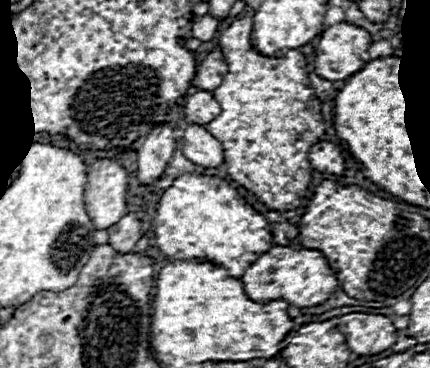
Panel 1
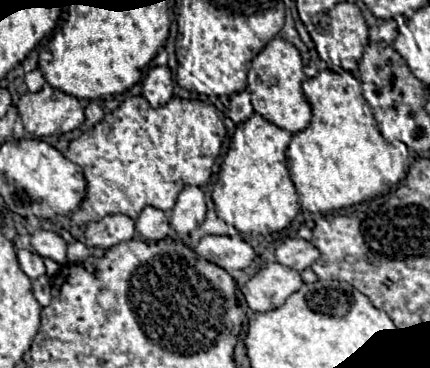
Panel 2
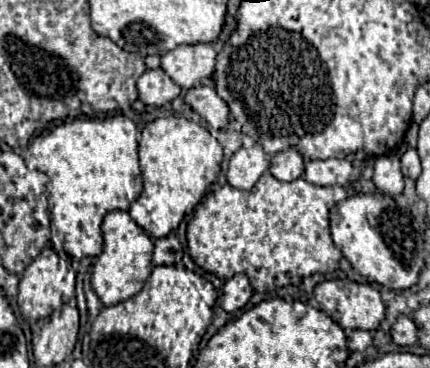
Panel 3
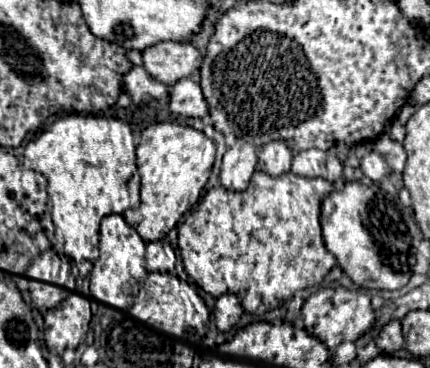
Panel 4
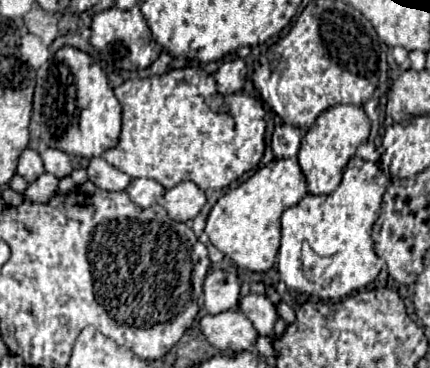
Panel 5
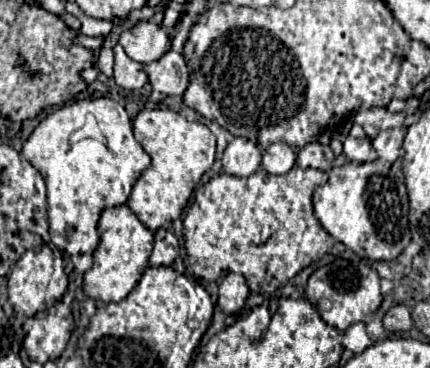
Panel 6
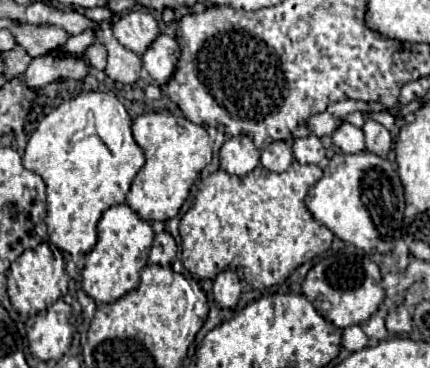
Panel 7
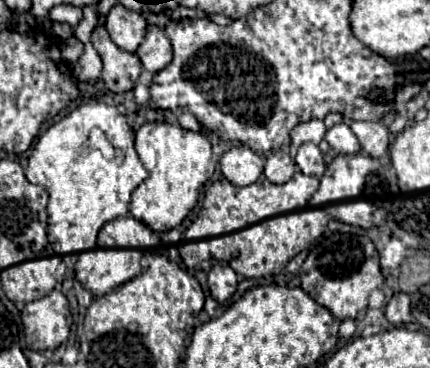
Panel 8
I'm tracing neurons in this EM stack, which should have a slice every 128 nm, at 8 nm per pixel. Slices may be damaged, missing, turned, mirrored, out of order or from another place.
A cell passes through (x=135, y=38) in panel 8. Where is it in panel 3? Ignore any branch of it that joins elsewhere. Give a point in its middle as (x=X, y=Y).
(x=190, y=65)

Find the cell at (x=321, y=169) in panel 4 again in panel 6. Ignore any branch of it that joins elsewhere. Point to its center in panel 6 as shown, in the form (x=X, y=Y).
(x=320, y=158)

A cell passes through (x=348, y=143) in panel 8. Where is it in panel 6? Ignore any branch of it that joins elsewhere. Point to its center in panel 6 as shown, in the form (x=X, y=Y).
(x=361, y=151)

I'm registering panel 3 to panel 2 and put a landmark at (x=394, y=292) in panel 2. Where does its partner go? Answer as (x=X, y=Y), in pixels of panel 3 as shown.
(x=83, y=27)

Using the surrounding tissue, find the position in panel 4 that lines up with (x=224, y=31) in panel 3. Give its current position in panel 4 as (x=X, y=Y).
(x=222, y=38)

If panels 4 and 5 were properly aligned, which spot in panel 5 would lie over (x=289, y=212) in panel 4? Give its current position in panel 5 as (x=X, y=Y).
(x=144, y=143)

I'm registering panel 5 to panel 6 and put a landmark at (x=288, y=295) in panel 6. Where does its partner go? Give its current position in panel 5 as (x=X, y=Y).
(x=175, y=60)

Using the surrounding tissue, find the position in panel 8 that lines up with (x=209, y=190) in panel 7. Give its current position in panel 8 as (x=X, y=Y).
(x=213, y=202)

